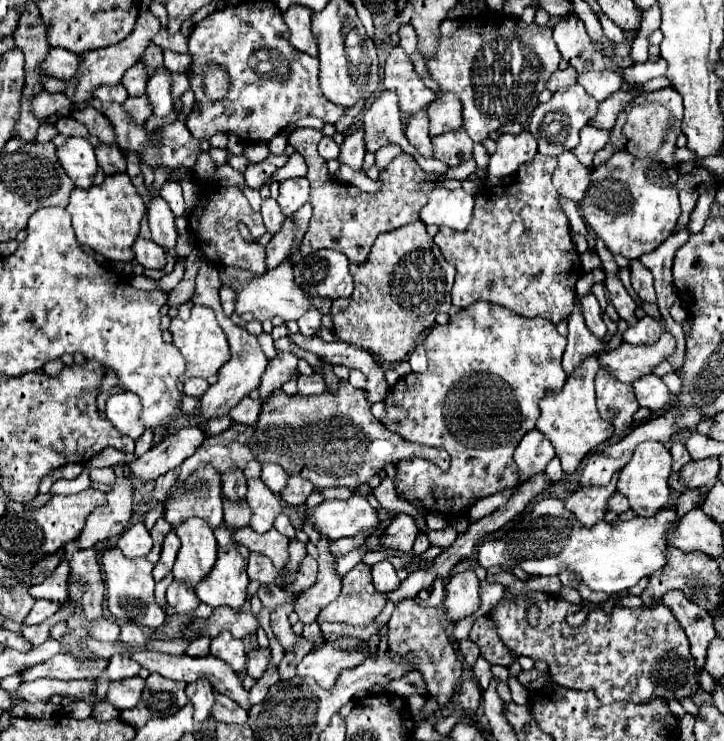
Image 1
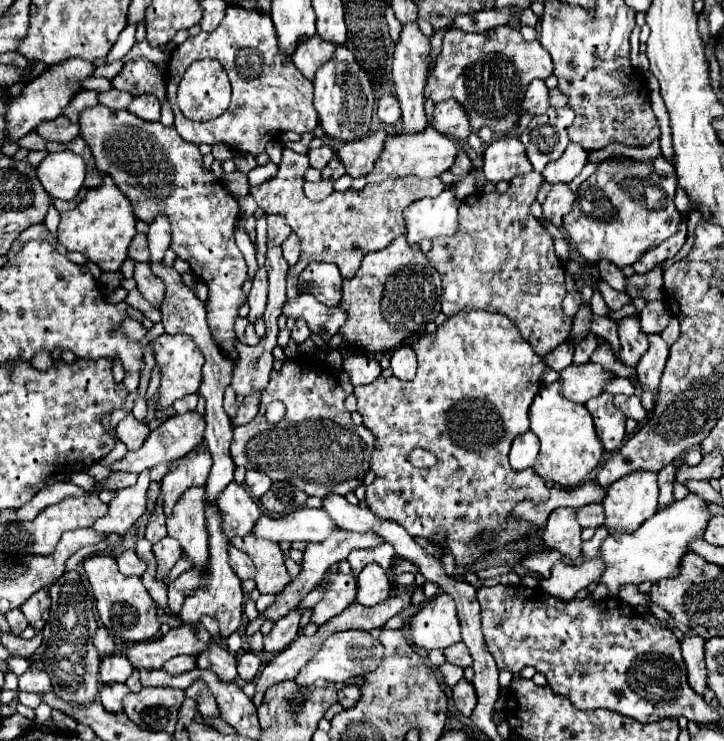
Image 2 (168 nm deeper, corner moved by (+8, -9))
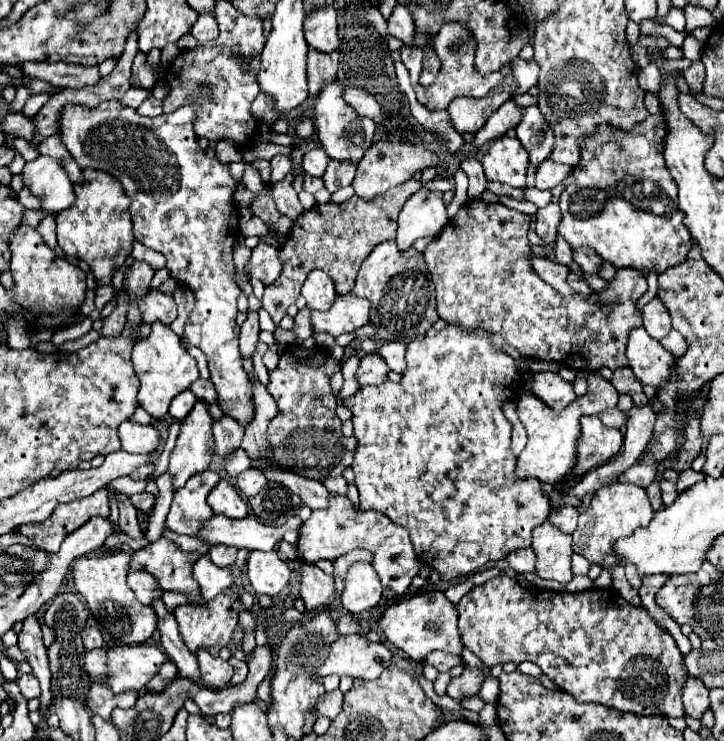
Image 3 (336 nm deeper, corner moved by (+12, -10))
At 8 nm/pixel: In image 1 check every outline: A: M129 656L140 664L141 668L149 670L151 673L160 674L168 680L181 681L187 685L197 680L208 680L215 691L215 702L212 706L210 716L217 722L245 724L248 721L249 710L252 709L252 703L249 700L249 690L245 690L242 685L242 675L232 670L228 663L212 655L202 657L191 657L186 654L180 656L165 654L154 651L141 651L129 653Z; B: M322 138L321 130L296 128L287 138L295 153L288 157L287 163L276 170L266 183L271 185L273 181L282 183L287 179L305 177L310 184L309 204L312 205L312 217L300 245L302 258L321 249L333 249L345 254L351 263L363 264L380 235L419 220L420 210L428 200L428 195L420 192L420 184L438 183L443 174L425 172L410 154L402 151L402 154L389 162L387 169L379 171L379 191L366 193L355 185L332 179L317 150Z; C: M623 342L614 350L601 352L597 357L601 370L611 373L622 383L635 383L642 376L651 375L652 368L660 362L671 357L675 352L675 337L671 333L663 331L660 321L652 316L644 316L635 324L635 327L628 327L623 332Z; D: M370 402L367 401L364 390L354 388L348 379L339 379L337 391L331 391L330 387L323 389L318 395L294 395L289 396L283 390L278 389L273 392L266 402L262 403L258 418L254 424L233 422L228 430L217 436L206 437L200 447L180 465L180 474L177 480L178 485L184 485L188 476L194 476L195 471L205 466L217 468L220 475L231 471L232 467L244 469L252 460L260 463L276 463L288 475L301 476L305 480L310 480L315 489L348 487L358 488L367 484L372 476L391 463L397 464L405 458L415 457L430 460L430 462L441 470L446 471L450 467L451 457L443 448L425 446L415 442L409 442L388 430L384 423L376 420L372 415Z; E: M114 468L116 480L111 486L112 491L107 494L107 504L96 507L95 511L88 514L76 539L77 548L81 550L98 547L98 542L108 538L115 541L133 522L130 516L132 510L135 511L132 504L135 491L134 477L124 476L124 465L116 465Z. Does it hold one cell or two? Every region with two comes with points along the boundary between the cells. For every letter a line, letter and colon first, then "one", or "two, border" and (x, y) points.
A: two, border (215, 693), (224, 693), (248, 712)
B: two, border (295, 151), (303, 158), (307, 165), (305, 176)
C: two, border (662, 330), (659, 337), (651, 344), (635, 344), (624, 341)
D: one
E: one

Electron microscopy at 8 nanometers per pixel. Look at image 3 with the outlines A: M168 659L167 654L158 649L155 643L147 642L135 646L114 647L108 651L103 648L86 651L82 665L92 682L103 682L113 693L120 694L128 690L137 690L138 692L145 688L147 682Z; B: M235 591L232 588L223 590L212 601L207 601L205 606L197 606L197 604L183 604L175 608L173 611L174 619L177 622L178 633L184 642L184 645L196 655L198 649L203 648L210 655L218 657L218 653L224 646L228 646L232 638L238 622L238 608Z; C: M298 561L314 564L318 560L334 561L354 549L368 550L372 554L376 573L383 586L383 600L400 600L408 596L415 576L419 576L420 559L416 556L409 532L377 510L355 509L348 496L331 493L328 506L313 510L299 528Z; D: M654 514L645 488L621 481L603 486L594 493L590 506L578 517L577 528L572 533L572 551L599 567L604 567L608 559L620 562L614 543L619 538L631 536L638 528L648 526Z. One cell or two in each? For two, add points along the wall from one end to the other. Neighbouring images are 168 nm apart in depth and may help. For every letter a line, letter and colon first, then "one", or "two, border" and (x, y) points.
A: two, border (107, 651), (106, 674), (102, 681)
B: one
C: one
D: one

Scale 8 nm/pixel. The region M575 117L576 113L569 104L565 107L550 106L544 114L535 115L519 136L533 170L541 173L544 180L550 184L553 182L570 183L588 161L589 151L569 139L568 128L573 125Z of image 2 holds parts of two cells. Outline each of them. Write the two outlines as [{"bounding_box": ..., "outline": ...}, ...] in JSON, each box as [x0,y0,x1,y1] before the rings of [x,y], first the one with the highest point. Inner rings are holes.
[{"bounding_box":[519,104,576,173],"outline":[[[569,104],[565,107],[548,107],[541,115],[535,115],[519,136],[528,160],[537,173],[544,172],[552,161],[559,160],[571,143],[568,128],[575,121],[576,113]]]},{"bounding_box":[544,142,589,184],"outline":[[[571,142],[564,150],[559,160],[552,161],[544,168],[544,180],[550,184],[553,182],[570,183],[574,177],[582,171],[588,161],[589,151],[582,145]]]}]

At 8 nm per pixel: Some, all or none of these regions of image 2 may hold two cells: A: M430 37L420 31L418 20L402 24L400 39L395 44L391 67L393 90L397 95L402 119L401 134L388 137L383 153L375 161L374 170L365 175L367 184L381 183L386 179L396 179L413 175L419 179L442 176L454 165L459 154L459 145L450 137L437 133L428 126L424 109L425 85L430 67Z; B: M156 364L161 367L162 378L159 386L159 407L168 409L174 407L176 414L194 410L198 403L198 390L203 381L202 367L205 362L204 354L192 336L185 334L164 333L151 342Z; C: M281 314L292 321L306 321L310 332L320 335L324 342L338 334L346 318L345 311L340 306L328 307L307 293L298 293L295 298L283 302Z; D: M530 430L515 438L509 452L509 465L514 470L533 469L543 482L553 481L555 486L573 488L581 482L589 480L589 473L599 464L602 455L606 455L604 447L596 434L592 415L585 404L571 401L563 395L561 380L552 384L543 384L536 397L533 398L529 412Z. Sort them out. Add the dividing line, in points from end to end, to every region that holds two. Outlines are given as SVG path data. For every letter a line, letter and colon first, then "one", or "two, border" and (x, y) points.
A: two, border (428, 127), (422, 132), (401, 135)
B: two, border (197, 394), (191, 393), (182, 396), (172, 405)
C: one
D: two, border (531, 430), (538, 439), (538, 455), (534, 468)

